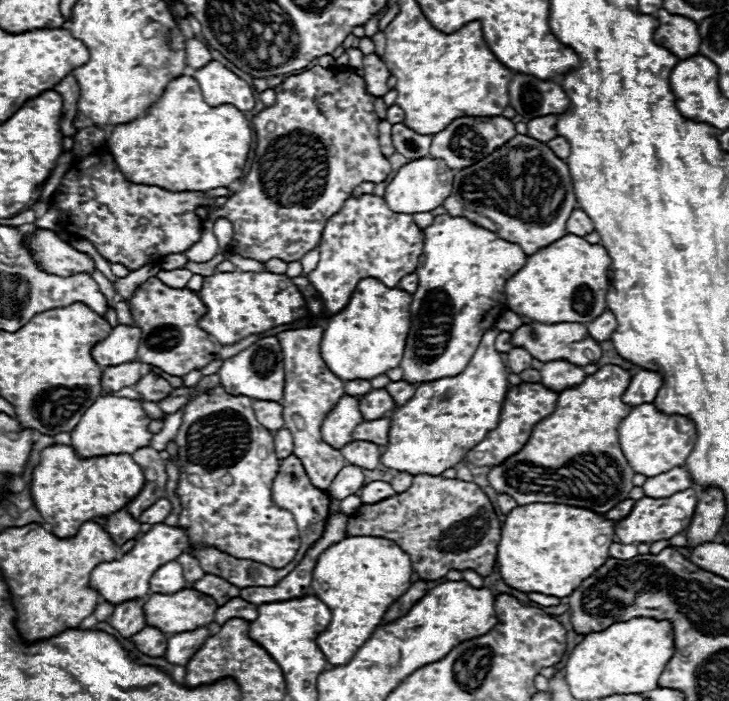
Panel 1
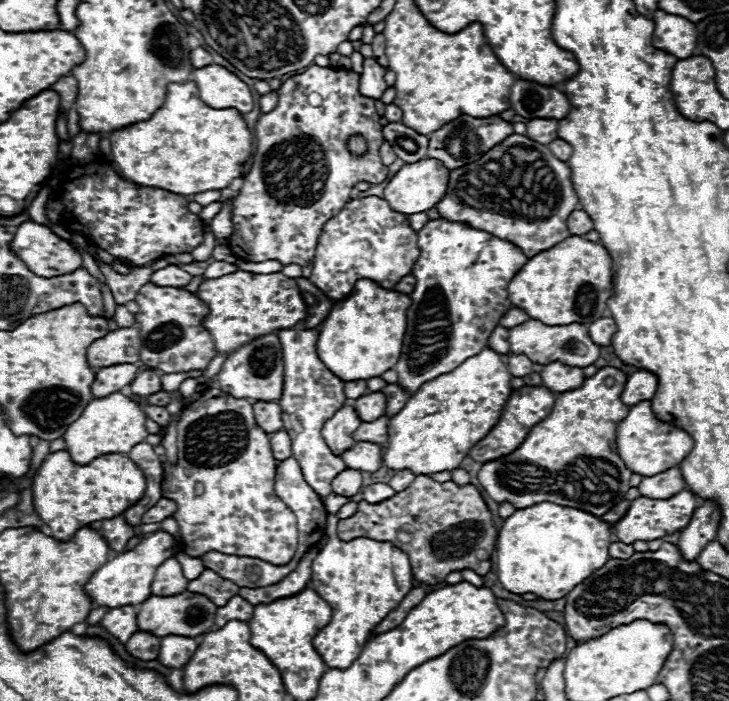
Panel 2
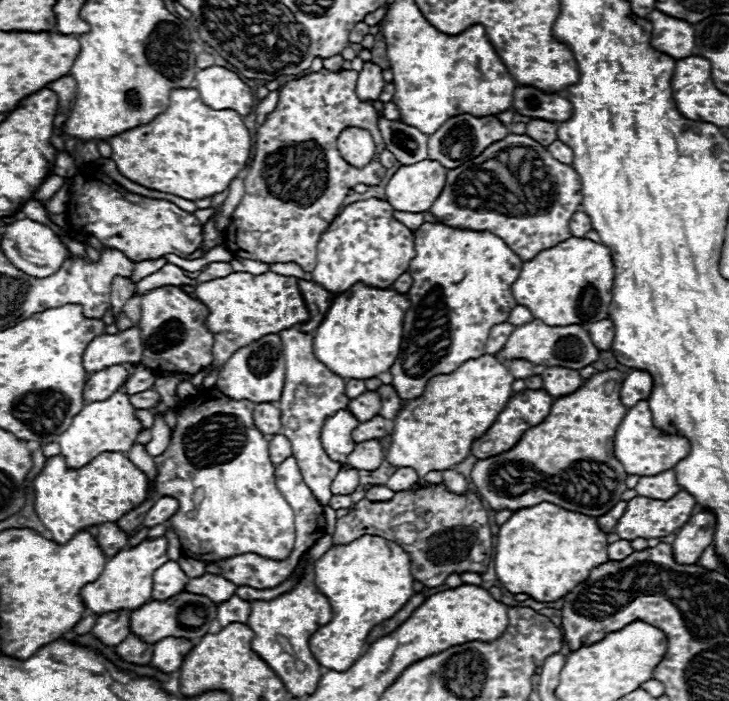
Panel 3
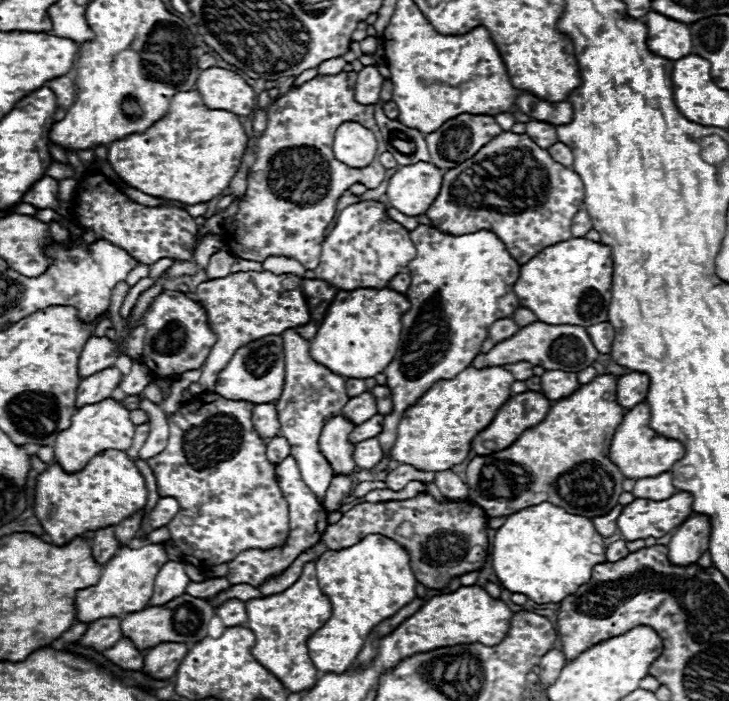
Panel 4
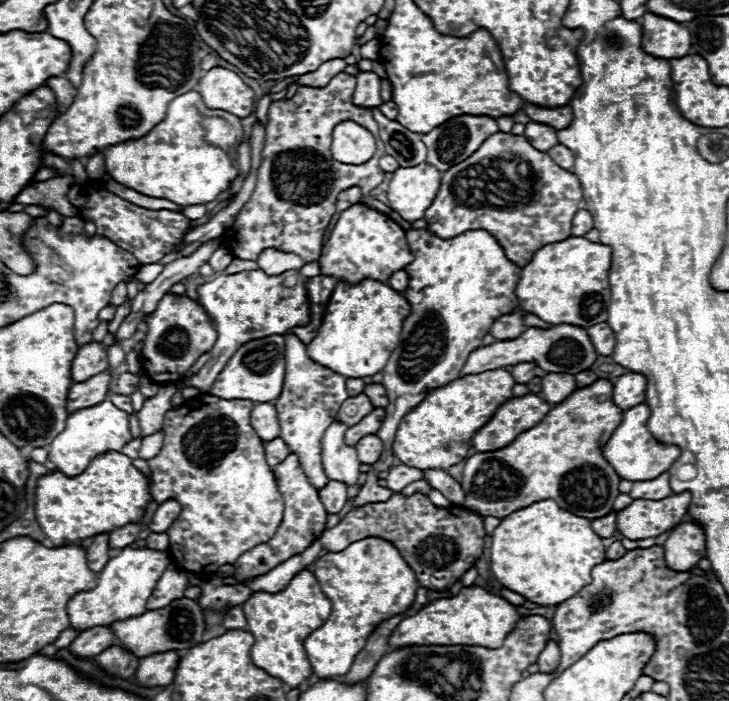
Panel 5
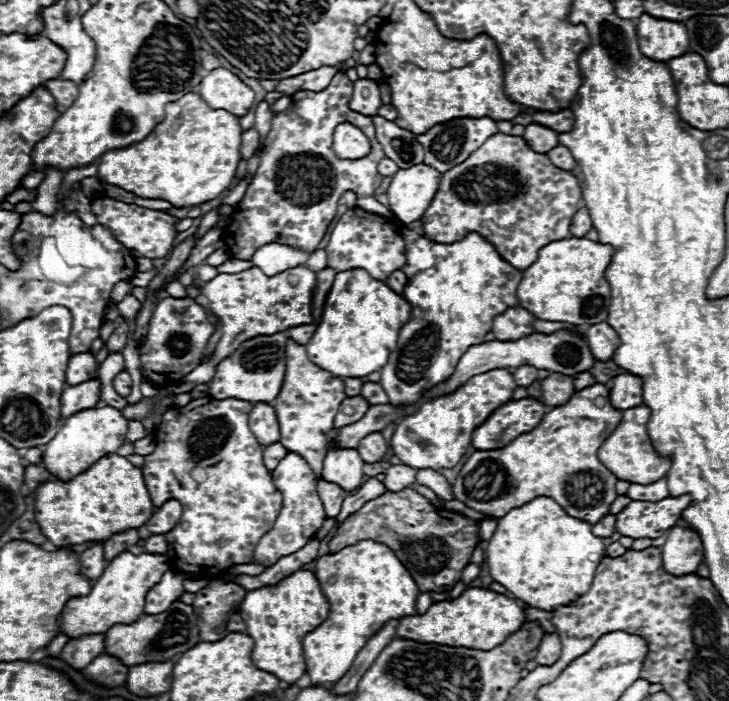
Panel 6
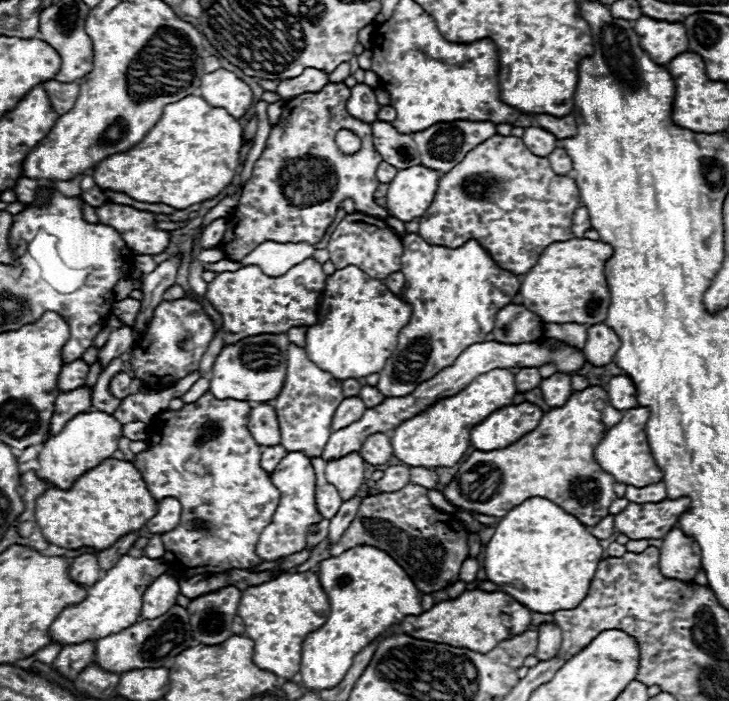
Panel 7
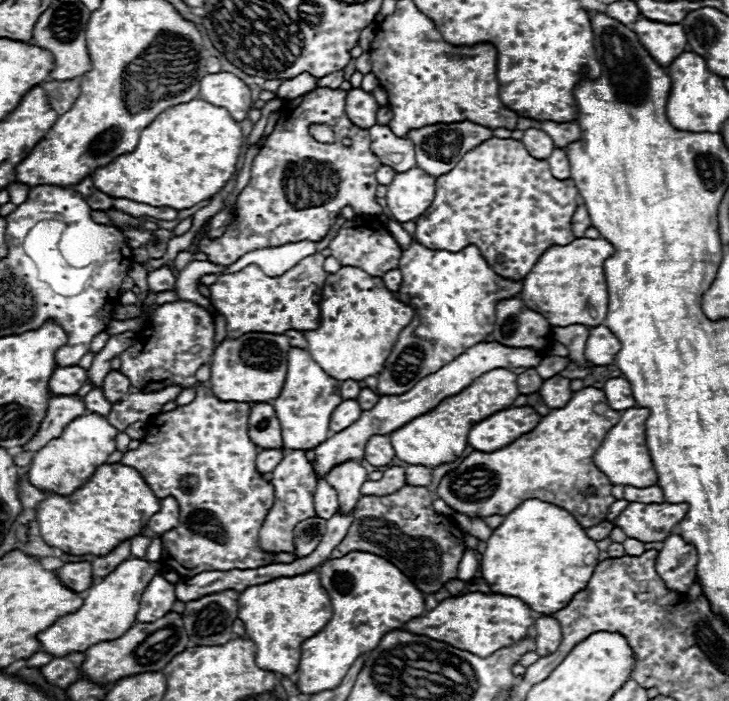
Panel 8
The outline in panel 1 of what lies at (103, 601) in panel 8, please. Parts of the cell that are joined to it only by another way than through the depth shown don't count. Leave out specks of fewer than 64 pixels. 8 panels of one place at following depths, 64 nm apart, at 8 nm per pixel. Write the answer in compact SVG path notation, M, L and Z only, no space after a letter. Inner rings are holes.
M164 522L154 524L146 534L142 534L134 548L124 554L122 558L114 560L114 562L102 562L92 570L90 576L90 586L96 588L102 596L102 600L112 602L112 604L122 604L126 600L134 600L134 598L144 598L148 594L148 582L150 576L156 572L156 568L160 568L160 564L166 564L168 560L176 560L180 554L186 552L186 548L190 546L188 540L188 530L182 526L168 526Z

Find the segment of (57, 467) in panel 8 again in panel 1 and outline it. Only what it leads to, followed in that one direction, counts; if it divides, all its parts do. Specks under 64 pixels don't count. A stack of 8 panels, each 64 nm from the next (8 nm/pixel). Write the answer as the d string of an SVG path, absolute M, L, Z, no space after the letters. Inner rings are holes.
M100 396L80 418L72 434L72 448L84 456L108 456L108 454L132 454L138 448L150 446L152 434L148 432L150 418L142 408L140 400L120 398L120 396Z

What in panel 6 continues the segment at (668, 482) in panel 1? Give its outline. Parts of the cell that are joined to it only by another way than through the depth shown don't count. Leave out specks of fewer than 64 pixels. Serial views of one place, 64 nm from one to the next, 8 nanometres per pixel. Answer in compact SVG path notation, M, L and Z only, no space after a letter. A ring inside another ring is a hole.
M666 476L652 482L652 484L632 484L626 492L626 496L630 500L648 500L648 502L656 502L656 500L662 500L662 498L668 498L670 492L668 492L668 484L666 484Z

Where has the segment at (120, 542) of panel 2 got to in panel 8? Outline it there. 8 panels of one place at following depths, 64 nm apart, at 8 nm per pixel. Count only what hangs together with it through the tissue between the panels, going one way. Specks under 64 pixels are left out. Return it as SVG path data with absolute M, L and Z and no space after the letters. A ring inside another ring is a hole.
M68 562L58 570L60 580L76 590L76 592L84 592L92 586L92 564L90 562Z

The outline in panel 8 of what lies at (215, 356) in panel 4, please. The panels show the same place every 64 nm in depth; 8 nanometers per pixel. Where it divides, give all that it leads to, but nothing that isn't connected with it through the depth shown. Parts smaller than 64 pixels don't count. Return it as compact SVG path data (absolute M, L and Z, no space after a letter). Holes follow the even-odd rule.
M312 254L300 260L282 276L270 278L258 266L250 264L234 274L220 274L210 286L210 300L226 318L228 338L240 338L248 332L284 334L286 330L316 330L320 318L320 298L328 272L324 272L324 256ZM176 386L176 388L166 388L162 392L128 394L112 406L112 410L106 418L112 426L116 426L122 432L126 426L130 426L134 422L146 422L148 418L158 414L162 410L162 406L170 400L176 400L176 396L180 392L182 392L182 388Z

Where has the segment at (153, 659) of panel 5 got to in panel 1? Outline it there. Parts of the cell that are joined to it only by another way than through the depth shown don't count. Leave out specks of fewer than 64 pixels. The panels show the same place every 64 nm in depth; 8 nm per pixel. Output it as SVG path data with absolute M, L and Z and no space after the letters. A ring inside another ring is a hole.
M200 626L192 632L180 632L180 634L174 634L168 638L168 648L166 648L166 654L164 658L172 664L180 664L180 666L186 666L188 660L202 648L204 640L212 636L210 634L210 626Z

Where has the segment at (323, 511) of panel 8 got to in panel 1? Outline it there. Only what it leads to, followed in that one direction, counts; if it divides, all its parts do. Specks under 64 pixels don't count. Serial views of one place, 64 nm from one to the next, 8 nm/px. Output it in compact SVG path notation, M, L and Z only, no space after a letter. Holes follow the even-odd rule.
M346 464L336 480L330 484L330 496L336 500L344 500L350 494L356 494L364 486L364 470L356 468L354 464Z

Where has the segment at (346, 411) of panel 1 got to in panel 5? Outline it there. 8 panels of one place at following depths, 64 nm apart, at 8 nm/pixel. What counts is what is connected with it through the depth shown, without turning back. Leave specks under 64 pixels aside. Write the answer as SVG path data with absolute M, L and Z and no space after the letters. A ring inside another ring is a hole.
M334 420L324 436L322 436L322 462L326 476L330 480L344 482L348 486L358 482L360 474L360 462L356 456L356 448L344 444L344 432L348 430L346 424L340 424Z

